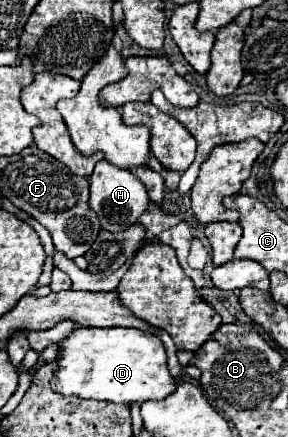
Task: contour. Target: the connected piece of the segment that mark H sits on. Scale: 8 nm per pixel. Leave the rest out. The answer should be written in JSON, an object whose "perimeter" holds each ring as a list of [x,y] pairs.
{"perimeter":[[[100,160],[96,164],[96,168],[90,176],[88,206],[98,214],[102,230],[108,230],[108,232],[126,230],[128,226],[138,222],[140,214],[148,208],[148,204],[150,204],[150,200],[148,200],[148,192],[144,188],[144,184],[138,178],[134,178],[134,174],[130,170],[120,170],[106,160]]]}

